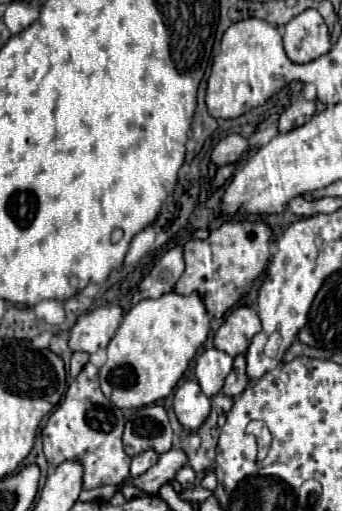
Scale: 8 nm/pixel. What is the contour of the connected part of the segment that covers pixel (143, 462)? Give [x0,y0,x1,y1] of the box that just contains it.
[131,451,159,477]

